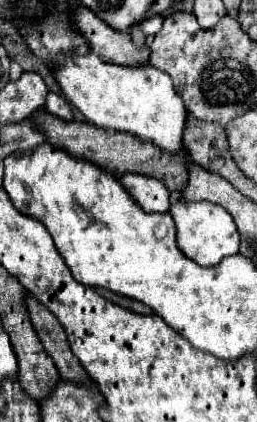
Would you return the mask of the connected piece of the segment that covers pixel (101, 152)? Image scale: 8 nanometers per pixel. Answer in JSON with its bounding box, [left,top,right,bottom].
[33,110,189,192]

